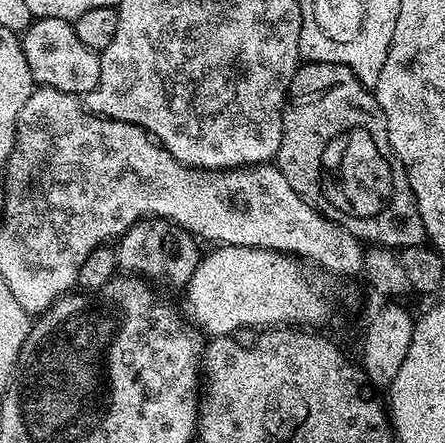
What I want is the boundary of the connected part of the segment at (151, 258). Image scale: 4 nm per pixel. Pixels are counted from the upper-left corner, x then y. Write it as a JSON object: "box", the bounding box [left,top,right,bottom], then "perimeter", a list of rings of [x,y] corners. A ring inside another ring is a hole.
{"box":[115,217,202,289],"perimeter":[[[148,217],[134,224],[119,236],[115,255],[121,270],[134,271],[142,275],[154,275],[172,288],[182,289],[189,283],[192,273],[199,265],[202,249],[197,238],[166,219]]]}

